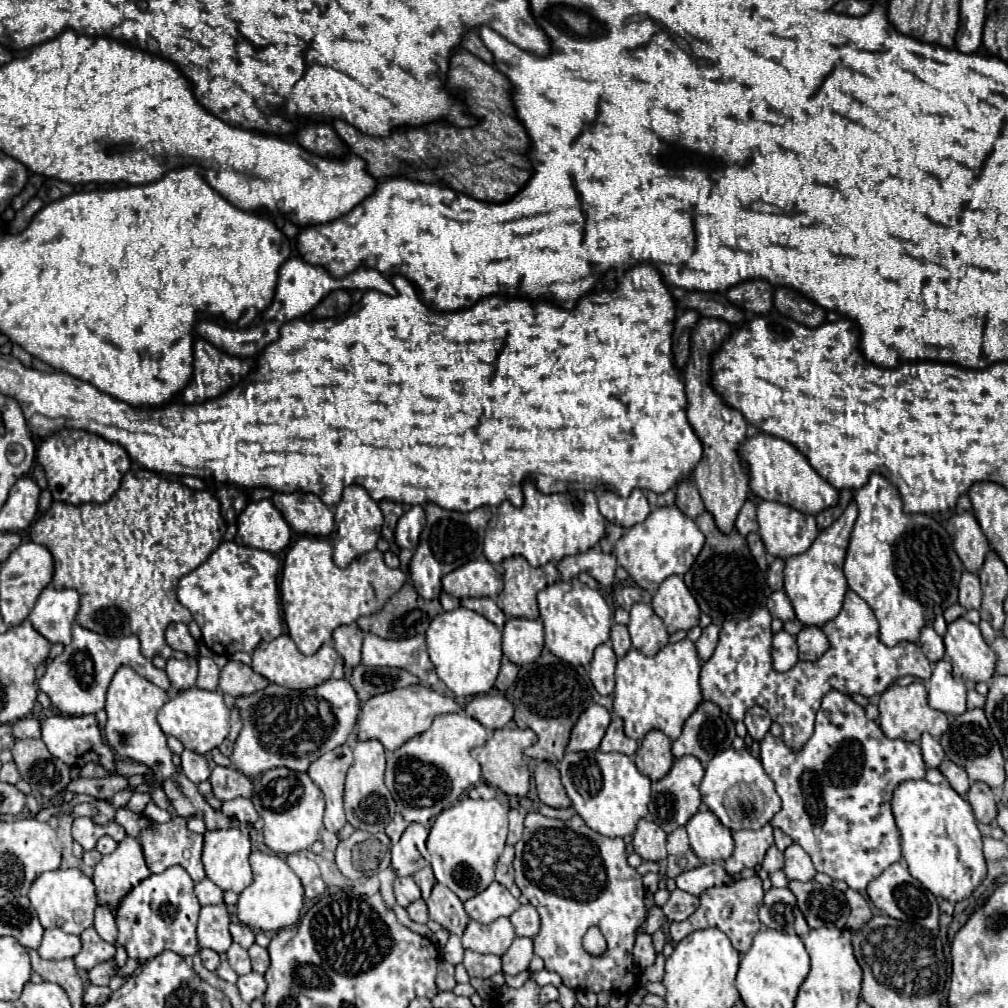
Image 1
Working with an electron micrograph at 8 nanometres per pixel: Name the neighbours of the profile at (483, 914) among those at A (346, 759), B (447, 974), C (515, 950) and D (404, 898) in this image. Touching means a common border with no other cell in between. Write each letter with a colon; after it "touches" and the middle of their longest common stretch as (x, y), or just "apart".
A: apart
B: apart
C: apart
D: apart

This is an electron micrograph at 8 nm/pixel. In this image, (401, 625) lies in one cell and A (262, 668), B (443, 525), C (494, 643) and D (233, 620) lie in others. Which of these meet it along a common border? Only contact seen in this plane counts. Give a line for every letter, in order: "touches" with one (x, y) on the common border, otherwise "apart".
A: apart
B: touches (419, 594)
C: touches (432, 620)
D: apart

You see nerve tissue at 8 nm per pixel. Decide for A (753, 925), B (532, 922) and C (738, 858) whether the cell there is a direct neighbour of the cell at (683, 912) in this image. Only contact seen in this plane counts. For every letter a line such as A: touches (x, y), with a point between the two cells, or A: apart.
A: touches (691, 914)
B: apart
C: apart

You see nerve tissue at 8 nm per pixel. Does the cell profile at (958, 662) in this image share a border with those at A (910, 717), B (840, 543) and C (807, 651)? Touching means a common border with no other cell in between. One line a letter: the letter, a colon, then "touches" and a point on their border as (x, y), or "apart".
A: apart
B: apart
C: apart

